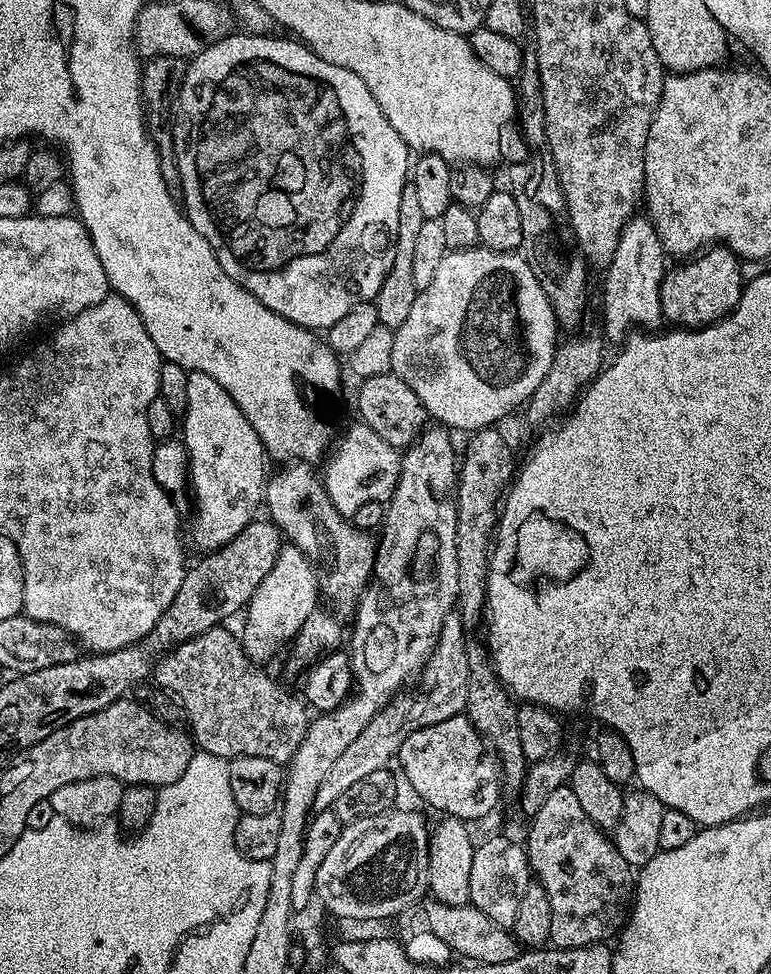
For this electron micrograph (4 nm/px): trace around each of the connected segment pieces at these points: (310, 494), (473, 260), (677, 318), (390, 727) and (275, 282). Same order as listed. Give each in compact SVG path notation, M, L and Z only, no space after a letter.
M288 462L281 468L284 468L281 472L276 472L273 476L271 473L264 485L263 503L266 508L268 504L267 515L280 529L283 539L289 544L295 544L309 560L319 561L320 548L329 548L332 551L332 561L322 568L320 576L322 596L325 601L329 600L327 603L341 617L351 617L372 575L372 567L376 565L377 541L341 515L330 502L324 489L324 481L317 469L316 472L312 469L315 467L311 463Z
M483 246L474 248L457 248L450 250L442 258L442 263L438 265L438 270L434 273L434 279L431 280L430 286L419 289L414 298L414 307L410 310L410 315L406 317L406 322L402 326L394 329L396 337L394 338L394 358L392 359L392 370L394 375L402 378L414 394L422 402L425 413L432 416L433 421L439 422L443 427L449 430L461 428L464 434L471 434L477 428L490 428L499 425L503 416L508 416L516 407L527 405L528 399L538 390L538 382L546 378L546 370L550 370L552 356L556 353L558 343L558 325L556 316L552 313L550 302L534 274L534 270L528 265L523 255L516 252L495 252Z
M712 246L677 264L680 265L669 267L660 279L660 305L665 321L673 320L673 325L691 330L732 315L746 283L746 276L740 273L740 257L726 247Z
M448 615L442 622L442 628L436 639L430 658L418 673L420 692L413 696L401 694L395 696L382 711L374 716L370 726L354 738L354 742L343 752L342 758L337 758L334 766L330 766L330 774L318 786L318 794L312 803L313 809L328 810L335 805L339 796L354 782L366 778L366 774L374 774L374 770L388 768L399 757L402 742L414 730L422 730L426 726L434 726L434 722L446 722L446 718L461 715L468 706L468 691L470 690L470 666L468 665L469 641L464 640L465 621L459 615Z
M233 34L209 48L203 48L185 67L184 83L180 86L178 103L174 108L179 191L184 192L182 208L194 230L210 242L224 273L254 294L262 306L274 310L274 314L294 322L299 328L326 330L334 326L338 318L346 318L354 306L375 301L378 290L382 290L382 282L386 282L386 274L390 274L398 238L398 202L402 202L402 190L410 180L410 149L398 130L390 126L374 94L370 94L366 82L362 82L358 74L342 66L328 64L295 39L275 40L272 34L243 35Z

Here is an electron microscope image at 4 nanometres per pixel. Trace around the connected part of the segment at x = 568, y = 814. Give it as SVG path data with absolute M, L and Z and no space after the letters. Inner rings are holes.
M569 786L550 793L550 798L542 802L529 824L532 825L528 828L526 839L528 867L531 875L546 890L546 898L550 898L552 921L549 941L558 948L585 948L591 944L611 941L623 929L630 915L634 899L632 865L626 862L626 858L622 858L622 854L618 854L615 843L606 832L586 816L577 795Z

